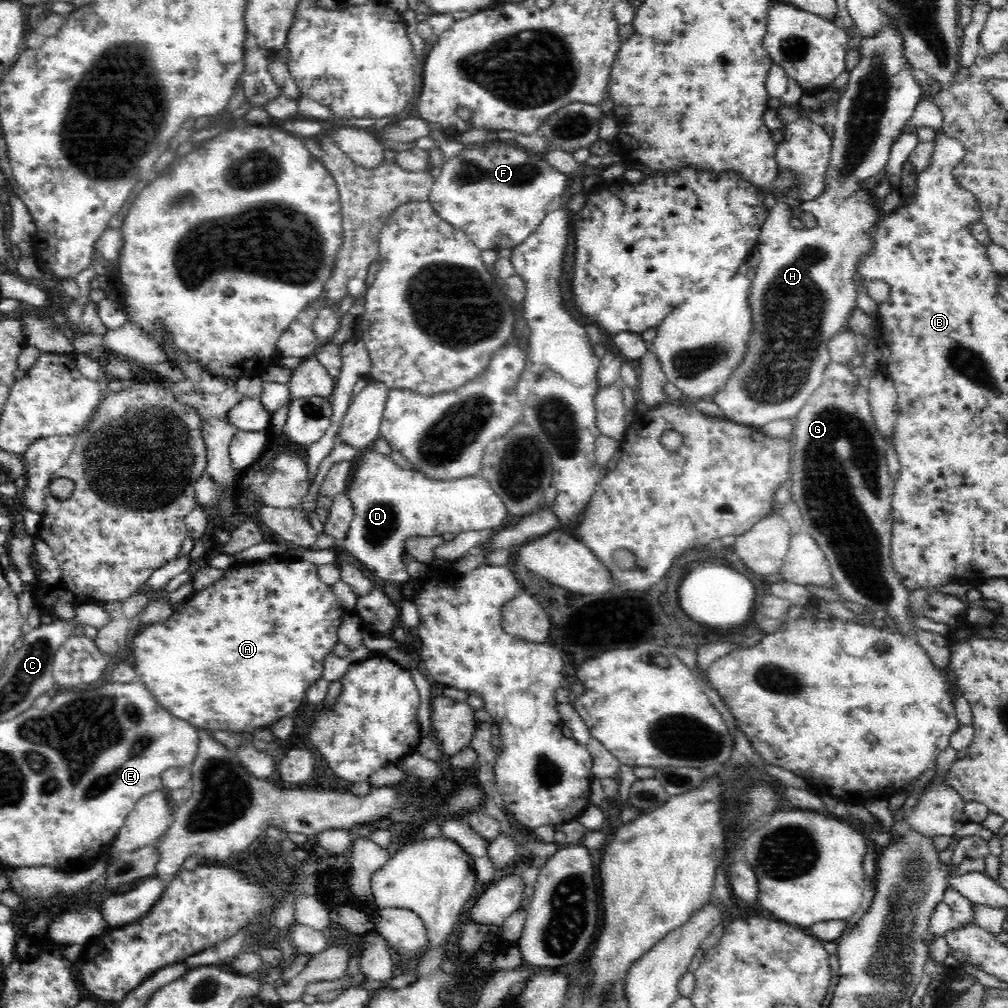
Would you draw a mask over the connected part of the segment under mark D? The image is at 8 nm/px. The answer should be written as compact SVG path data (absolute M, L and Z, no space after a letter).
M372 448L360 454L347 495L352 502L353 519L342 545L374 576L401 586L412 579L402 561L406 540L446 532L500 529L508 513L482 473L458 480L434 480L410 465L399 467L388 455Z

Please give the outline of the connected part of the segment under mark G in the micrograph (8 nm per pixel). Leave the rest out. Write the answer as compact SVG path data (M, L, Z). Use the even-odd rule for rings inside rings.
M828 379L814 391L793 421L795 426L791 436L792 460L788 487L793 501L804 514L802 520L806 524L805 533L818 540L818 545L829 562L832 577L836 581L835 588L806 584L806 593L812 596L813 601L840 601L841 598L845 598L865 605L865 608L872 612L886 610L897 621L894 628L905 636L915 636L918 640L915 635L917 628L913 626L913 621L920 615L914 615L908 606L908 596L912 590L900 582L891 561L893 478L890 477L886 465L886 441L876 429L875 419L868 404L868 389L860 384L854 386L842 380Z

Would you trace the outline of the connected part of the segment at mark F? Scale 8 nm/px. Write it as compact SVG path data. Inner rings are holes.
M500 145L497 147L477 147L464 149L458 156L444 162L441 174L435 179L429 194L430 205L442 220L462 230L482 251L499 251L514 248L534 234L544 218L554 210L562 208L562 194L566 191L566 175L554 169L543 157L530 156L523 147Z

